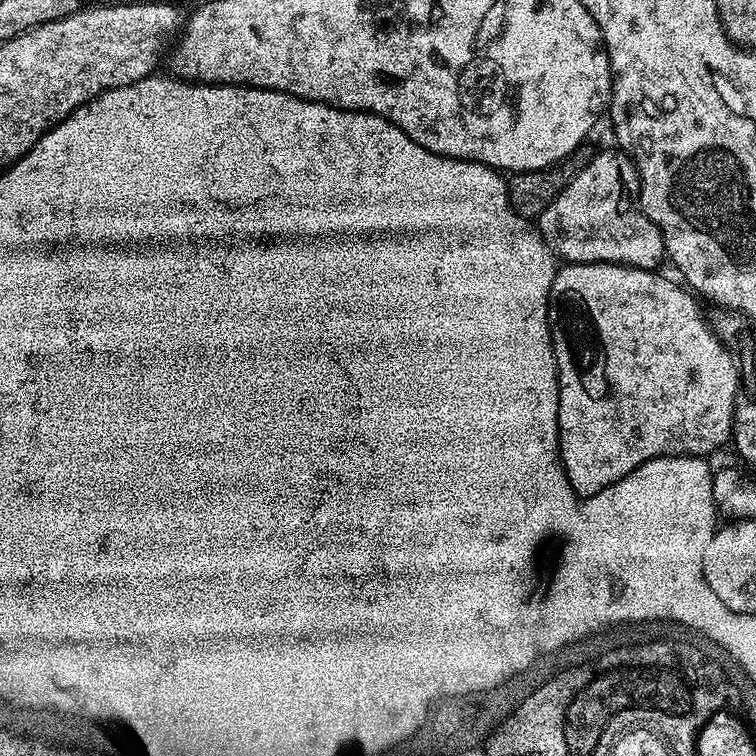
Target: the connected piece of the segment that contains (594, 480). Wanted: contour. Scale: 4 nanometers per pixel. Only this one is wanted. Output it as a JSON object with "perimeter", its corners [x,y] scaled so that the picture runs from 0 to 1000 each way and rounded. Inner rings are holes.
{"perimeter":[[[747,348],[737,358],[735,366],[730,370],[730,382],[725,396],[725,430],[730,434],[730,462],[735,475],[735,503],[741,507],[741,520],[738,521],[738,574],[741,575],[741,610],[746,614],[746,626],[751,630],[751,636],[757,644],[758,652],[763,657],[776,659],[802,648],[802,643],[812,643],[828,627],[833,627],[844,616],[849,616],[854,610],[864,608],[872,603],[925,603],[927,606],[940,604],[940,598],[947,598],[958,586],[968,582],[968,562],[974,553],[974,520],[979,516],[979,488],[976,478],[966,464],[962,455],[952,448],[944,438],[943,430],[931,425],[931,418],[926,414],[927,398],[909,380],[893,376],[889,370],[882,370],[868,357],[856,354],[833,354],[829,349],[754,349]]]}

